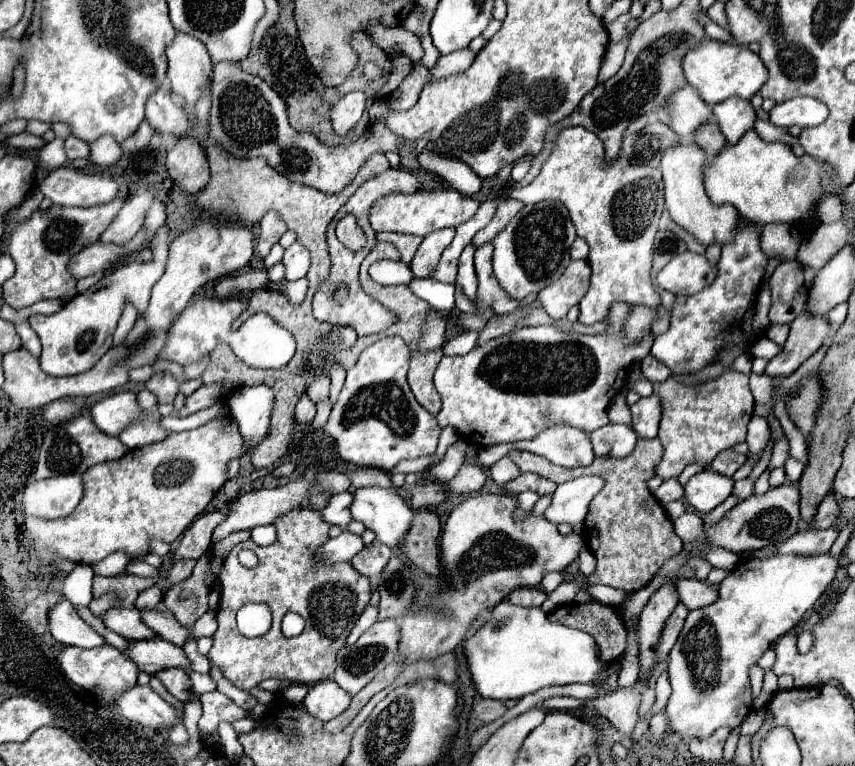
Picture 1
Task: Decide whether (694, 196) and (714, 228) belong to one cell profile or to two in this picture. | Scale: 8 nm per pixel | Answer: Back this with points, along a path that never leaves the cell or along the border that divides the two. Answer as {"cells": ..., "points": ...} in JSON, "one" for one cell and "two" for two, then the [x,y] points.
{"cells":"one","points":[[695,215]]}

